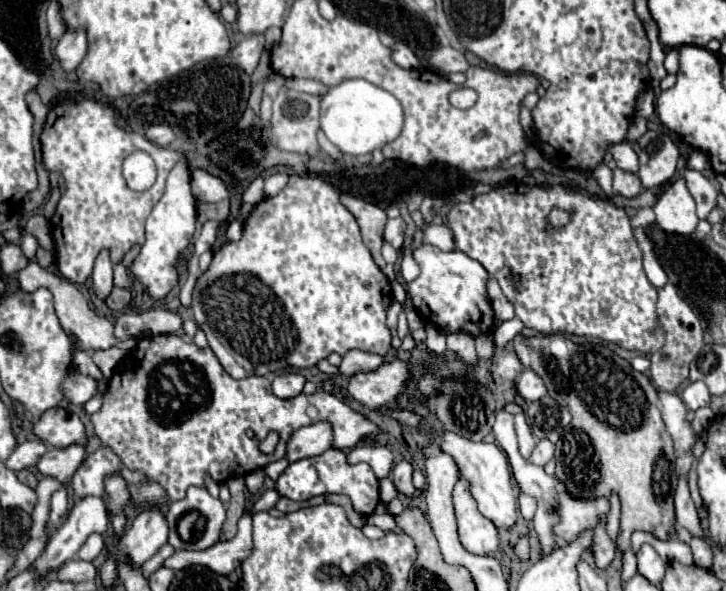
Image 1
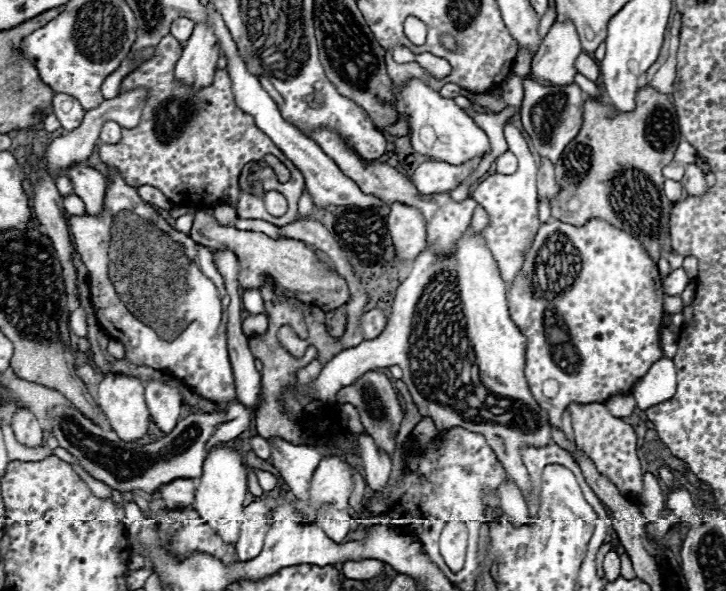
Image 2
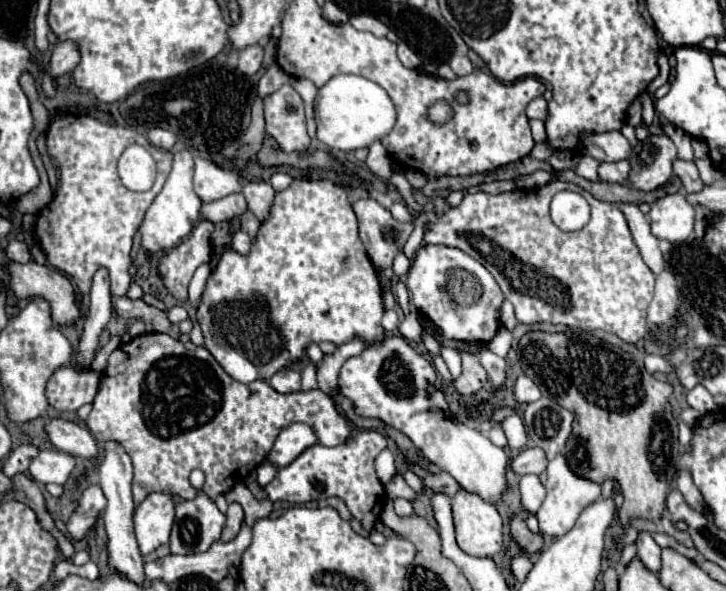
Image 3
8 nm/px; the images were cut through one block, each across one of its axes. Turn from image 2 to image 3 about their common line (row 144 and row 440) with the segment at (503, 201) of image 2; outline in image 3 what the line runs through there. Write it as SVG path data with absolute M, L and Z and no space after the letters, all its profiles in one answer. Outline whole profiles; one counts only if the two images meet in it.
M518 414L514 416L508 416L504 422L502 422L502 430L506 432L506 438L508 438L508 446L514 448L514 450L520 450L520 448L526 448L526 430L524 430L524 422Z

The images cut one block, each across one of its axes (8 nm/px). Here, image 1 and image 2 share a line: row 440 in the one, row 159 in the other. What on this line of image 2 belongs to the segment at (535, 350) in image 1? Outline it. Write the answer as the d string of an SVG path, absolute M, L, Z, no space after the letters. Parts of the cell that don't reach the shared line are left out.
M646 86L636 94L636 110L610 116L612 106L588 98L584 102L584 122L578 136L564 148L560 162L556 162L556 184L558 194L552 198L552 216L572 226L584 226L588 218L604 218L612 226L632 234L646 248L654 262L660 260L660 252L668 242L668 218L672 202L664 196L662 168L668 166L678 148L678 120L668 94L660 94Z

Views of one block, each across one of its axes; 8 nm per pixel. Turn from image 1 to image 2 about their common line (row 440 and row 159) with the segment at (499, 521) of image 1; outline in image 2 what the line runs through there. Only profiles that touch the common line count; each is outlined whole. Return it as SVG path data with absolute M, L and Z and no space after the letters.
M410 80L400 88L392 86L396 104L394 108L398 114L406 114L410 122L410 136L412 148L418 154L426 154L434 160L442 160L448 164L464 164L474 158L484 158L490 152L490 140L486 132L474 124L474 120L454 104L452 98L442 98L436 90L428 88L420 80Z

